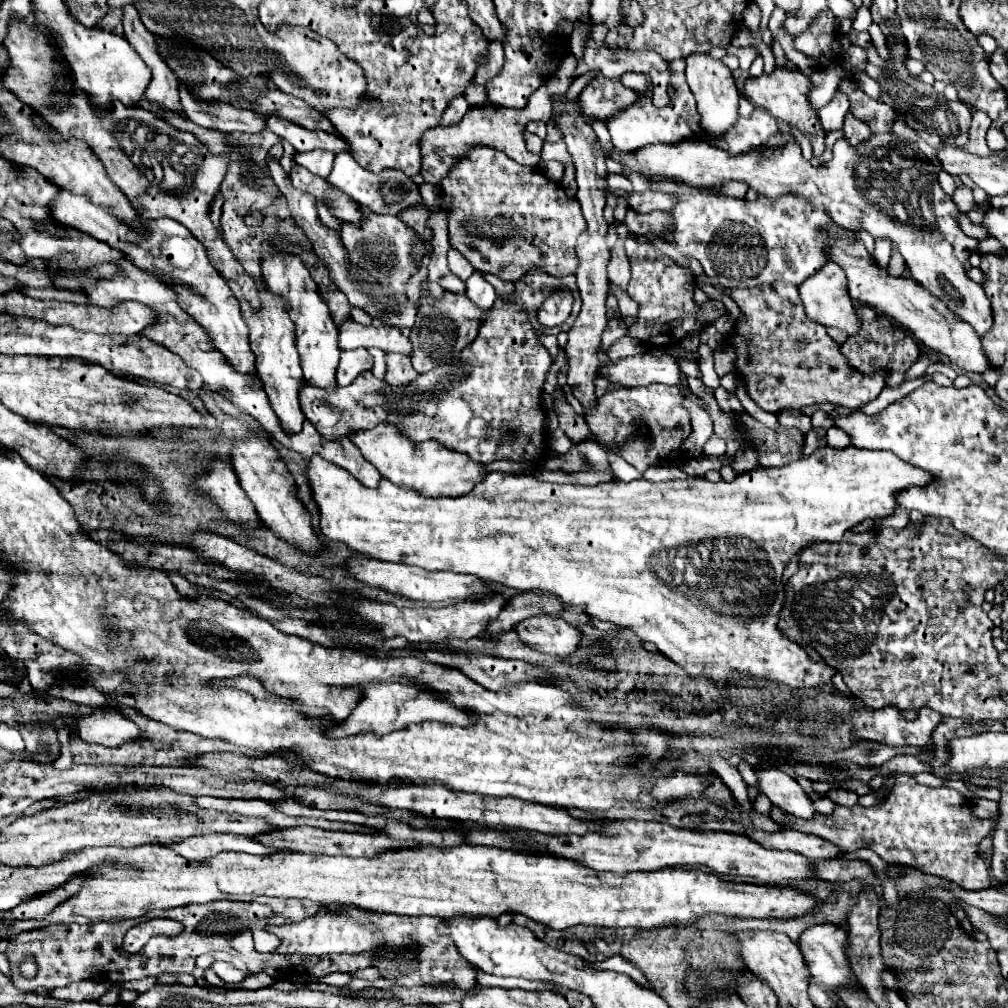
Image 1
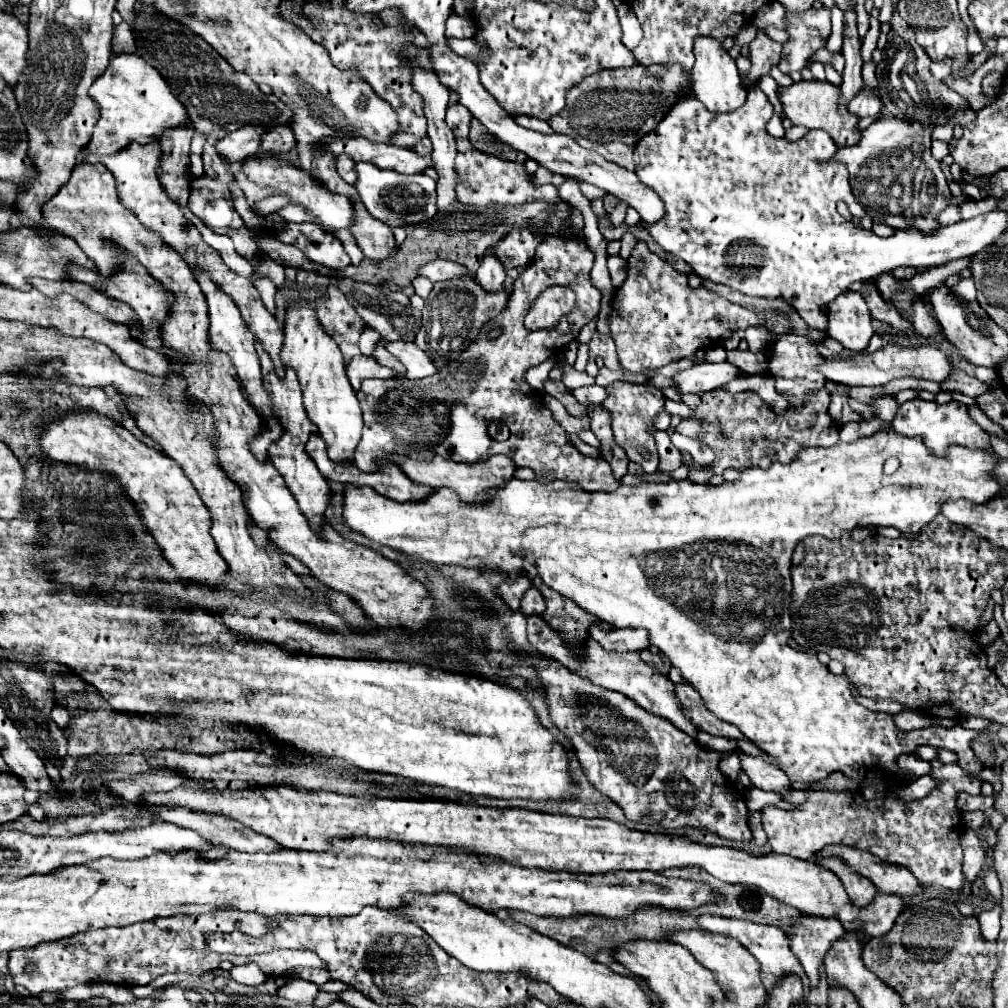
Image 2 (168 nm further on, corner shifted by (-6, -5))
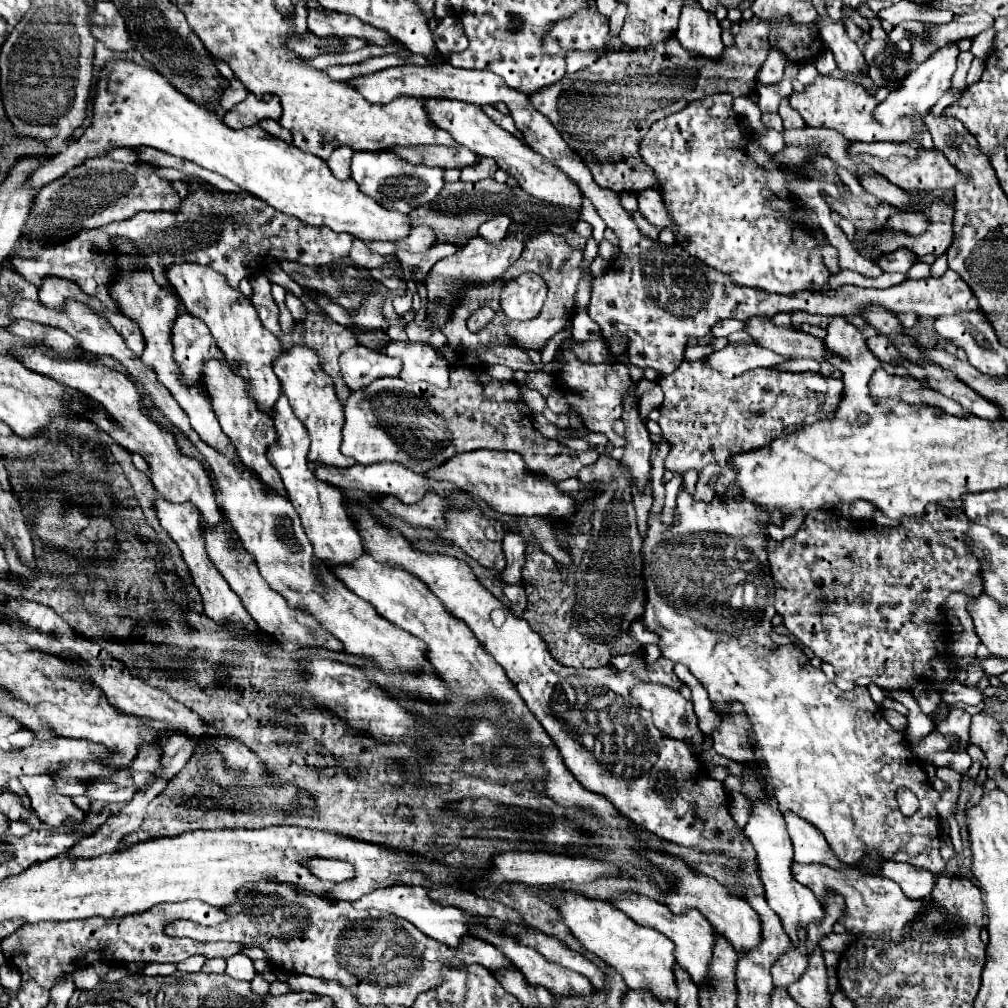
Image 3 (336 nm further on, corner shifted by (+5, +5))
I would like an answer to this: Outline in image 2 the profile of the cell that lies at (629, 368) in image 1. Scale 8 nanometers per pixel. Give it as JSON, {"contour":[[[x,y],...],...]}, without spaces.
{"contour":[[[730,362],[720,364],[696,364],[692,368],[680,370],[672,376],[676,390],[682,394],[700,394],[720,388],[722,384],[736,378],[738,368]]]}

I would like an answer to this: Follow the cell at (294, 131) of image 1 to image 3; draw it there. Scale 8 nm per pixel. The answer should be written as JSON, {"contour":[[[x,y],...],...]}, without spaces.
{"contour":[[[411,146],[411,148],[393,148],[389,152],[395,152],[399,158],[407,160],[409,164],[421,164],[421,166],[439,166],[439,168],[465,168],[479,164],[479,156],[471,152],[469,148],[449,148],[449,146]]]}

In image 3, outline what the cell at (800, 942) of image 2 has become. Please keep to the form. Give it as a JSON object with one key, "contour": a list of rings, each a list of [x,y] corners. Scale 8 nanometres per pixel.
{"contour":[[[757,760],[751,762],[751,764],[745,764],[745,772],[741,774],[741,780],[743,780],[741,794],[751,804],[751,816],[749,816],[749,822],[743,828],[743,832],[751,840],[753,848],[757,852],[757,864],[759,864],[761,880],[765,884],[767,904],[777,912],[777,916],[783,922],[785,932],[789,934],[791,942],[797,946],[799,944],[797,930],[807,926],[813,920],[821,920],[823,918],[823,906],[809,888],[805,888],[797,880],[793,880],[793,872],[791,872],[793,846],[791,846],[791,840],[789,840],[787,830],[785,830],[783,814],[779,812],[779,808],[775,804],[775,796],[771,796],[767,792],[767,782],[765,782],[765,776],[761,774],[761,766],[759,766]]]}

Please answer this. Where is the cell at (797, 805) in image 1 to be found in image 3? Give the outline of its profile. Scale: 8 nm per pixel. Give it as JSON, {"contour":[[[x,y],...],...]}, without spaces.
{"contour":[[[733,702],[727,708],[715,708],[711,706],[713,712],[719,714],[721,726],[709,734],[713,742],[713,750],[717,754],[727,756],[735,762],[751,762],[755,756],[755,746],[749,740],[749,720],[743,712],[743,706],[739,702]]]}

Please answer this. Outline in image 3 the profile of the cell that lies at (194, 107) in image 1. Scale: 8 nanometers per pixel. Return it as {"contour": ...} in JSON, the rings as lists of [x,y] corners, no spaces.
{"contour":[[[265,119],[260,121],[259,125],[269,134],[280,138],[288,144],[292,143],[291,134],[287,134],[287,130],[283,130],[281,125],[277,121]]]}

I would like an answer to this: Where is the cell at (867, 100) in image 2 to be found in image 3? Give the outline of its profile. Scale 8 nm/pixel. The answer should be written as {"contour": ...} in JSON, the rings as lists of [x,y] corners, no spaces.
{"contour":[[[829,16],[827,18],[817,18],[815,22],[819,26],[819,34],[825,40],[827,48],[833,52],[833,56],[837,60],[837,66],[843,72],[849,72],[849,74],[863,72],[863,66],[865,66],[863,52],[847,36],[845,24],[841,20],[831,20]]]}

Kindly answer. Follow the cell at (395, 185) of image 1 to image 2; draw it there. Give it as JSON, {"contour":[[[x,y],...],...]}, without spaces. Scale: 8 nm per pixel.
{"contour":[[[356,162],[356,190],[366,210],[388,226],[424,224],[436,214],[436,182],[424,174],[398,174],[394,170],[378,170],[366,162]]]}

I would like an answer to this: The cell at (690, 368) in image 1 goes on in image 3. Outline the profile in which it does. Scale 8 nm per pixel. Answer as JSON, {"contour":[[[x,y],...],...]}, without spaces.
{"contour":[[[812,359],[789,360],[787,364],[780,364],[772,368],[778,372],[818,372],[820,363]]]}

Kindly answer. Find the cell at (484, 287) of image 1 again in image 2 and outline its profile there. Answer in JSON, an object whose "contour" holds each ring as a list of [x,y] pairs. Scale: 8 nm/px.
{"contour":[[[486,250],[484,254],[484,260],[476,272],[476,282],[484,288],[484,290],[502,290],[502,284],[504,284],[504,278],[506,278],[506,272],[504,272],[504,266],[496,260],[494,256],[494,250]]]}

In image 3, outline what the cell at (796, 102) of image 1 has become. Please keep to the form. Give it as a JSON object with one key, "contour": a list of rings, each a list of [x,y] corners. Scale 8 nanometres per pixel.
{"contour":[[[819,76],[813,84],[805,86],[805,92],[789,96],[791,106],[803,116],[807,126],[813,128],[835,128],[851,142],[907,142],[913,140],[913,124],[907,118],[899,118],[891,128],[885,128],[875,120],[875,96],[865,86],[847,78]]]}

